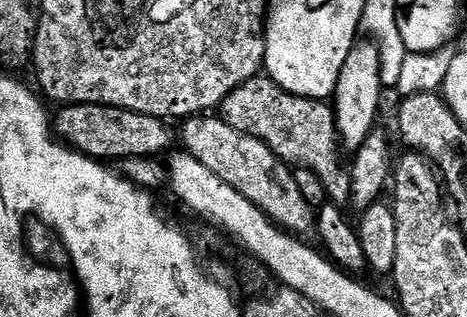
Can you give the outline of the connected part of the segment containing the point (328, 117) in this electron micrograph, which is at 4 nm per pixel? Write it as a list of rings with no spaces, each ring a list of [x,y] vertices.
[[[257,77],[246,80],[231,91],[218,111],[227,123],[238,129],[238,133],[261,139],[283,163],[313,171],[322,185],[326,185],[326,193],[333,204],[351,204],[352,172],[346,161],[344,165],[345,152],[336,133],[335,110],[325,100],[292,95],[271,79]]]

